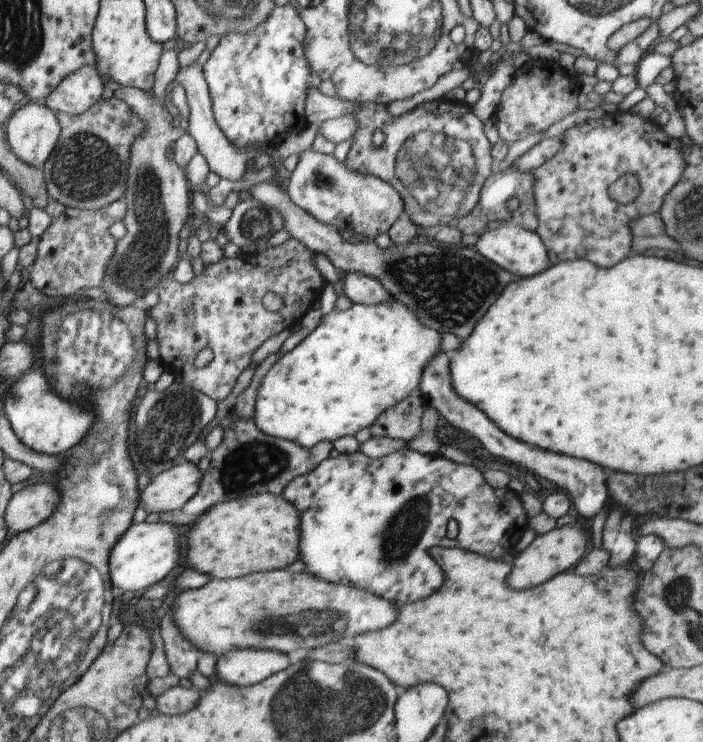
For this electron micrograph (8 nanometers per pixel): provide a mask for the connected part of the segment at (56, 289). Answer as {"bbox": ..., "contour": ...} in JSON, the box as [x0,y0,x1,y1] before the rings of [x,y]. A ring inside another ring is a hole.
{"bbox":[29,198,127,299],"contour":[[[124,198],[116,200],[113,204],[101,210],[88,211],[87,209],[66,207],[66,210],[64,210],[56,220],[53,220],[37,240],[38,256],[36,256],[36,261],[29,268],[33,287],[55,299],[61,296],[71,296],[75,298],[87,289],[102,286],[105,275],[107,274],[107,267],[112,256],[115,254],[118,242],[111,236],[110,228],[116,222],[124,221],[126,216],[127,205]]]}

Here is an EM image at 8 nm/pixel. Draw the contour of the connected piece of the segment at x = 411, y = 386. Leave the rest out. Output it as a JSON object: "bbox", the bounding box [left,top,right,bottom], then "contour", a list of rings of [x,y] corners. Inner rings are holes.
{"bbox":[253,298,442,448],"contour":[[[394,298],[388,304],[352,304],[344,311],[334,309],[321,318],[320,325],[298,346],[281,356],[262,378],[256,392],[253,420],[262,432],[291,440],[304,448],[355,435],[362,428],[370,428],[382,412],[420,390],[422,372],[442,350],[441,340],[438,331],[420,326],[416,316]]]}

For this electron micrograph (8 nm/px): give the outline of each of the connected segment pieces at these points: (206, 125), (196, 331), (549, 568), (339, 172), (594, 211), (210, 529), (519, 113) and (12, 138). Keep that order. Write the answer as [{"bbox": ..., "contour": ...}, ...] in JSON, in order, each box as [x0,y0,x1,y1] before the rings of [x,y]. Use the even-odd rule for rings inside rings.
[{"bbox":[175,62,256,182],"contour":[[[195,62],[191,66],[180,68],[175,82],[181,84],[186,91],[186,99],[188,99],[188,106],[190,107],[190,116],[188,116],[190,126],[188,126],[187,133],[194,138],[197,145],[197,153],[201,153],[204,156],[208,167],[220,179],[238,182],[238,180],[245,178],[246,171],[248,171],[248,158],[254,158],[252,154],[256,154],[256,152],[240,152],[237,147],[225,138],[222,130],[218,127],[213,114],[209,89],[204,79],[203,66]]]},{"bbox":[150,239,327,401],"contour":[[[290,239],[281,246],[268,247],[259,252],[255,259],[243,260],[222,258],[218,263],[206,265],[202,274],[198,274],[188,284],[176,282],[168,275],[159,282],[158,304],[150,309],[150,317],[156,323],[156,337],[159,347],[159,359],[162,366],[170,369],[174,375],[183,376],[183,384],[202,392],[214,401],[224,401],[232,392],[239,376],[251,366],[254,352],[272,336],[291,329],[312,310],[321,298],[327,281],[316,268],[315,254],[302,242]],[[268,292],[273,292],[284,301],[278,312],[268,312],[262,299]],[[210,348],[214,353],[212,362],[204,368],[196,368],[194,361],[201,350]]]},{"bbox":[506,523,588,590],"contour":[[[578,523],[556,527],[543,535],[535,536],[533,542],[521,550],[520,555],[512,561],[512,572],[508,574],[506,584],[514,590],[526,590],[550,580],[561,572],[574,570],[586,552],[587,538],[588,534]]]},{"bbox":[284,149,404,240],"contour":[[[307,149],[284,188],[293,204],[302,208],[310,217],[329,225],[339,232],[349,229],[356,237],[374,240],[388,229],[404,213],[404,202],[400,193],[376,176],[362,176],[360,172],[348,170],[346,160],[338,162],[334,155],[320,154]]]},{"bbox":[532,110,686,268],"contour":[[[622,110],[604,115],[596,121],[576,124],[562,132],[560,140],[562,148],[550,160],[532,171],[534,202],[539,221],[537,233],[548,250],[550,265],[558,264],[560,260],[586,258],[602,268],[616,266],[626,258],[632,246],[634,236],[630,230],[630,222],[638,216],[658,214],[665,196],[680,182],[686,170],[686,160],[682,156],[684,144],[680,139],[668,136],[663,128],[655,126],[651,121]],[[624,174],[634,174],[638,178],[640,194],[632,202],[620,205],[610,198],[608,188]]]},{"bbox":[188,493,298,579],"contour":[[[260,493],[248,498],[241,498],[233,501],[221,502],[212,506],[210,510],[204,512],[204,516],[197,520],[194,528],[188,534],[188,564],[191,568],[208,574],[212,579],[236,578],[236,576],[246,576],[252,572],[266,572],[274,568],[284,568],[290,562],[294,562],[296,548],[298,548],[298,512],[292,508],[292,504],[286,502],[283,495],[272,493]]]},{"bbox":[494,59,581,144],"contour":[[[540,59],[514,70],[512,82],[510,82],[510,84],[506,86],[506,90],[502,92],[500,104],[494,116],[499,137],[512,144],[516,142],[516,140],[522,140],[527,136],[543,132],[546,128],[550,128],[555,122],[572,114],[572,112],[578,109],[578,95],[581,92],[579,84],[577,83],[578,77],[578,73],[575,74],[574,77],[569,75],[558,62],[543,61]]]},{"bbox":[4,101,61,167],"contour":[[[42,101],[24,104],[20,110],[16,110],[12,117],[4,125],[6,140],[12,149],[12,153],[29,166],[42,167],[50,154],[56,148],[56,142],[61,136],[61,127],[52,108]]]}]

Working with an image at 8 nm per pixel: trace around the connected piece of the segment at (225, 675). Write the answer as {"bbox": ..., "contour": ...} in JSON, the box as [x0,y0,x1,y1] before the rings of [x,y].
{"bbox":[216,649,290,686],"contour":[[[236,649],[216,662],[216,676],[226,684],[254,686],[290,666],[288,656],[268,649]]]}

